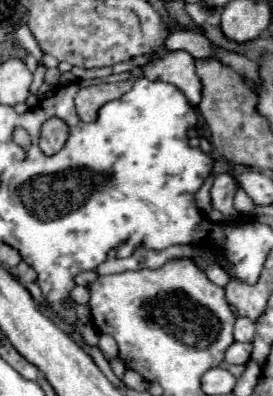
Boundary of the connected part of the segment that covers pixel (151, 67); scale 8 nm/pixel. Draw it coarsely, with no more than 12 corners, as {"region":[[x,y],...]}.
{"region":[[184,50],[156,56],[144,78],[170,82],[192,106],[200,104],[200,78]]}

